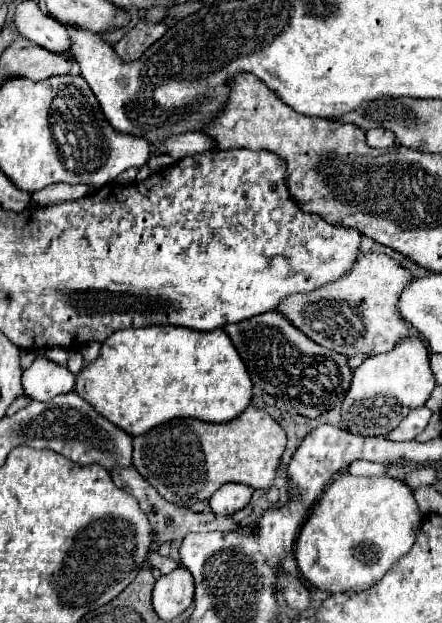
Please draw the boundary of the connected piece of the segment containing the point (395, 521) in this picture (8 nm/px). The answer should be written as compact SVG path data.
M339 475L325 487L309 519L301 527L295 559L301 575L317 589L333 593L363 593L381 579L395 561L409 553L421 529L421 511L413 491L393 477Z

